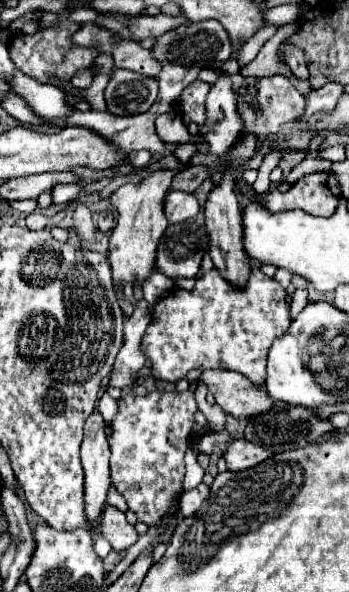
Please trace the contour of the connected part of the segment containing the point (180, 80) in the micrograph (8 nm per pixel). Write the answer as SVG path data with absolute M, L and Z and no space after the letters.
M202 20L196 24L180 26L172 32L166 32L164 36L158 38L152 52L154 52L156 60L162 64L162 72L158 76L160 78L160 92L158 92L156 104L152 108L160 110L160 112L170 112L176 108L182 90L198 78L200 70L204 66L208 66L210 62L228 60L234 52L234 46L230 46L230 36L216 20Z

